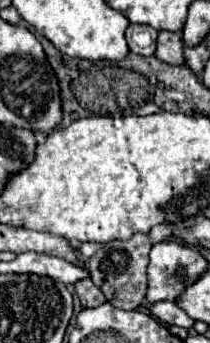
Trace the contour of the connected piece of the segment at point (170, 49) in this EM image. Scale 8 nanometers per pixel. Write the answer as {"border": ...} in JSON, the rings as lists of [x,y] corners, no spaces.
{"border":[[[159,31],[155,57],[165,61],[165,63],[169,63],[169,65],[185,65],[181,35],[179,33],[171,33],[171,31]]]}

